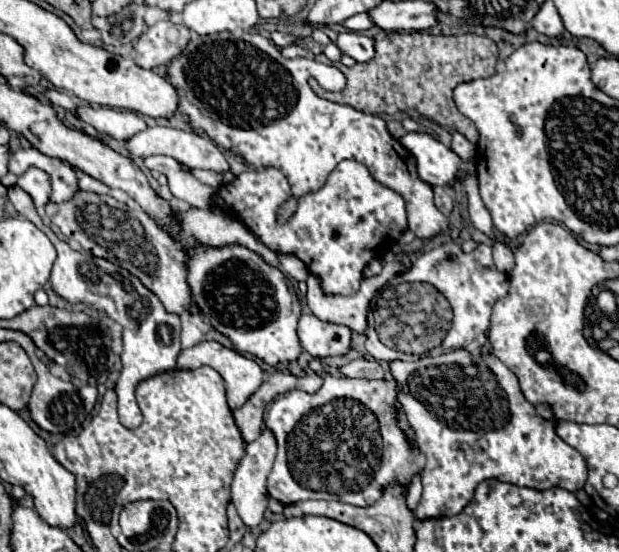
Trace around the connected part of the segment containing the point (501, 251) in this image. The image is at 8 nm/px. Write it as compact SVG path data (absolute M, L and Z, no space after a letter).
M495 242L495 246L493 246L493 258L495 258L495 266L497 266L499 272L509 274L513 270L513 266L515 266L513 252L505 244L501 244L501 242Z

